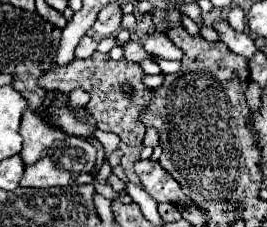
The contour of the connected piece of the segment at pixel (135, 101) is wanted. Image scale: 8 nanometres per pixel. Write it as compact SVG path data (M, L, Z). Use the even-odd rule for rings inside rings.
M93 53L89 59L75 59L67 67L51 67L51 71L39 79L39 85L43 89L59 89L67 93L73 89L89 91L93 97L85 107L95 117L97 127L119 135L127 145L143 145L145 127L139 123L139 115L147 109L147 99L151 99L151 87L143 83L143 77L145 71L139 63L131 63L127 59L113 61L105 53Z

